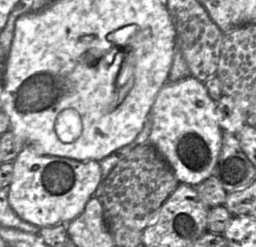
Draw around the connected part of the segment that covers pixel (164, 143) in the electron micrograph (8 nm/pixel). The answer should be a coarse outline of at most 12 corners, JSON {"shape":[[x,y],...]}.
{"shape":[[188,76],[151,107],[149,143],[179,183],[213,174],[217,103]]}

